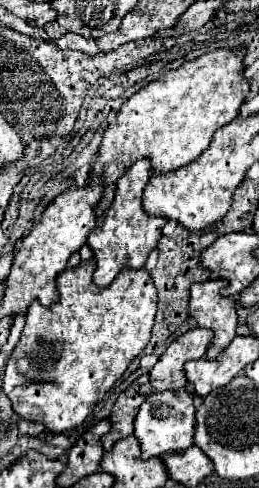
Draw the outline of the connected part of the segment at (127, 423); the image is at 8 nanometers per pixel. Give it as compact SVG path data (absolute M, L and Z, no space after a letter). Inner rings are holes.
M137 380L133 386L129 386L129 388L117 398L117 402L115 402L115 406L113 406L113 410L111 410L111 424L113 424L113 428L111 428L109 434L105 434L105 436L101 438L105 450L113 448L113 444L115 444L117 440L133 434L133 418L137 416L137 410L139 410L139 406L141 406L141 402L145 402L145 398L137 392L139 386L141 386L141 384L139 384L139 380Z

